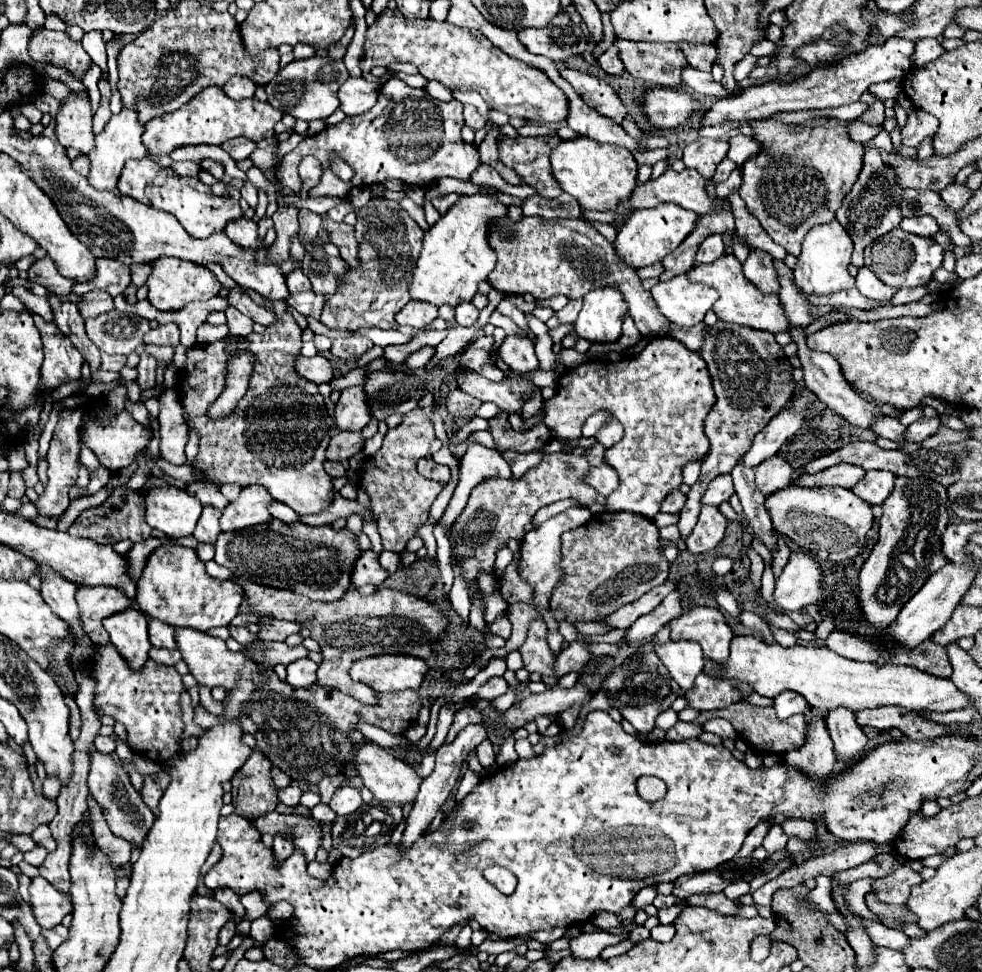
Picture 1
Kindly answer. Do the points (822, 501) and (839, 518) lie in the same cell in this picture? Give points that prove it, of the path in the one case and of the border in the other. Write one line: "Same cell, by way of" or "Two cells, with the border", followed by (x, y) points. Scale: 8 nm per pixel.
Same cell, by way of (832, 509)

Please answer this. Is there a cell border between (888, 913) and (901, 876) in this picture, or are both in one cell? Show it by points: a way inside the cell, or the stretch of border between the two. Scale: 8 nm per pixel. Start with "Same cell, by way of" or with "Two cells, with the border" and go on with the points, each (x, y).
Two cells, with the border (869, 890), (876, 896), (876, 899), (879, 899), (882, 903), (887, 903), (895, 906), (905, 905)

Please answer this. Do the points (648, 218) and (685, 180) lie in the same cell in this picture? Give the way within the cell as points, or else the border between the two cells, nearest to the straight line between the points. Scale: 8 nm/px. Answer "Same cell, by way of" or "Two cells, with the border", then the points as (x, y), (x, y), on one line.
Two cells, with the border (636, 210), (657, 207), (660, 203), (675, 203), (680, 207), (684, 207), (684, 209), (695, 211), (696, 213), (699, 213), (701, 216)

